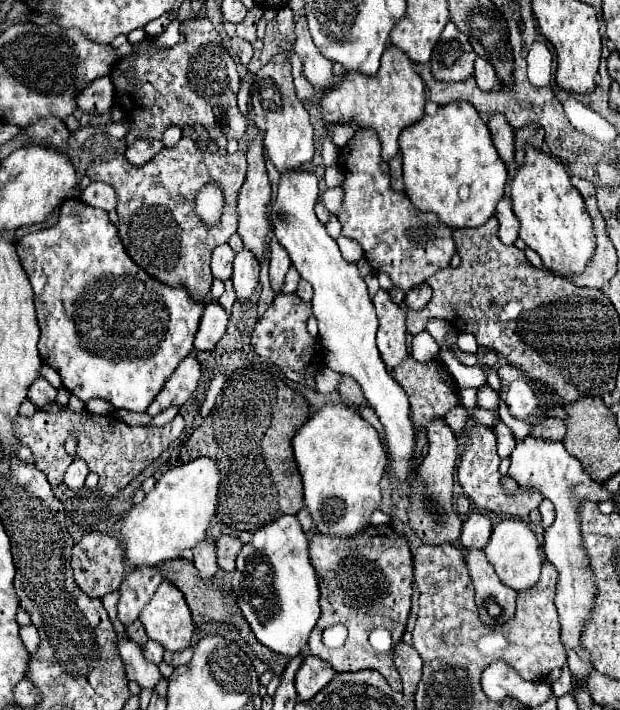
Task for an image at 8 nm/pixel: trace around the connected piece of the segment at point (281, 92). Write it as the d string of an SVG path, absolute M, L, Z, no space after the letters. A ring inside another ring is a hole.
M278 55L274 61L264 65L252 83L252 105L256 113L256 125L266 131L264 147L268 159L274 163L278 173L296 171L302 165L310 163L314 157L314 139L310 115L304 109L302 101L296 97L292 83L292 61L288 55Z

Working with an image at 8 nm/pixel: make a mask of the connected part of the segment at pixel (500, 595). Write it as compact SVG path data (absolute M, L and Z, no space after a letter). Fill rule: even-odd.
M470 549L466 555L466 567L470 573L470 579L474 583L474 591L476 591L476 605L480 611L480 621L488 623L492 627L506 623L514 617L516 613L516 591L506 587L494 573L494 569L490 567L490 563L486 561L486 555L480 549ZM492 599L500 605L502 613L500 617L490 617L488 609L486 609L486 601Z

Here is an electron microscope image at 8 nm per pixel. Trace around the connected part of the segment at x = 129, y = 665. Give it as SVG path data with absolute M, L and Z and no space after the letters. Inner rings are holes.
M120 639L118 653L124 661L126 675L130 681L136 681L140 687L152 687L152 689L156 687L156 683L160 681L162 675L160 675L158 667L142 655L142 647L138 647L138 643L134 643L130 639Z

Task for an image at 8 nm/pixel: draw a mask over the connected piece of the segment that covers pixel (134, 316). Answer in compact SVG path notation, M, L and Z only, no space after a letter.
M66 199L60 207L58 223L24 235L16 249L36 293L34 303L40 323L38 351L42 361L54 367L62 385L84 403L100 397L116 409L146 411L170 373L192 351L194 335L208 301L192 299L186 287L170 287L138 267L126 253L108 213L86 205L82 199Z

